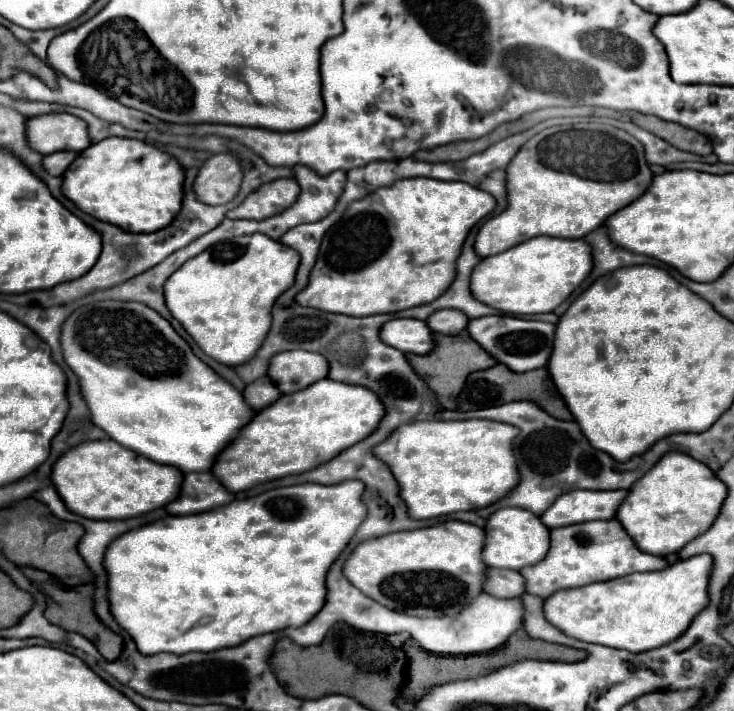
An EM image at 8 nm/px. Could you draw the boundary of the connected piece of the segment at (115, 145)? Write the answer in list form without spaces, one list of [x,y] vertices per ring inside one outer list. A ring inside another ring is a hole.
[[[106,138],[90,144],[62,174],[62,194],[82,212],[140,234],[166,228],[182,206],[182,166],[160,152],[132,138]]]

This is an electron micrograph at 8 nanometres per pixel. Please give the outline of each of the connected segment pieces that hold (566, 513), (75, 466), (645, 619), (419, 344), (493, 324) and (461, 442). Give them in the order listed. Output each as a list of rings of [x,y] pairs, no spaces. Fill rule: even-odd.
[[[572,490],[562,494],[542,516],[540,520],[548,528],[588,522],[588,520],[610,520],[616,518],[620,504],[626,500],[628,490]]]
[[[114,440],[84,442],[68,450],[52,470],[52,480],[70,512],[90,520],[126,520],[164,508],[180,496],[184,474],[156,464]]]
[[[698,554],[668,566],[664,572],[636,572],[608,584],[588,584],[576,592],[556,592],[544,604],[548,620],[572,638],[628,652],[646,652],[678,640],[692,620],[710,604],[708,584],[712,556]]]
[[[396,318],[390,320],[382,326],[380,330],[380,338],[408,354],[428,354],[434,350],[434,338],[432,338],[432,330],[428,328],[428,324],[424,320],[410,320],[410,318]]]
[[[482,316],[470,320],[468,332],[470,336],[496,360],[506,364],[514,372],[528,372],[548,364],[554,350],[554,324],[540,320],[522,320],[514,316]]]
[[[450,420],[450,422],[416,422],[400,426],[388,442],[374,448],[380,460],[390,464],[392,474],[400,484],[400,496],[408,504],[412,520],[430,520],[450,516],[454,512],[470,512],[486,508],[506,498],[520,484],[518,460],[514,454],[516,426],[494,420]]]

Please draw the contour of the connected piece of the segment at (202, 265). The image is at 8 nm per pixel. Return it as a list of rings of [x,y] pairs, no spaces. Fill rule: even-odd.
[[[256,232],[252,236],[232,238],[214,244],[200,256],[184,262],[182,268],[178,268],[168,278],[168,284],[164,284],[166,304],[172,316],[198,342],[198,346],[206,356],[226,366],[240,366],[252,360],[262,342],[266,340],[272,326],[272,306],[276,304],[276,298],[280,298],[280,294],[284,294],[294,284],[298,264],[300,254],[294,248],[284,246],[282,242],[272,240],[266,234]]]

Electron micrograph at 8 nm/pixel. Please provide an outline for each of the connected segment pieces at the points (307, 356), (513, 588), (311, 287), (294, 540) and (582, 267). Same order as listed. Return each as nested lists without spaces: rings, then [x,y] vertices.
[[[308,350],[280,352],[270,360],[268,376],[282,394],[298,392],[328,376],[328,362],[322,354]]]
[[[492,568],[486,572],[486,592],[502,598],[520,598],[526,594],[526,580],[520,572]]]
[[[432,178],[398,180],[392,188],[378,188],[364,200],[348,206],[342,220],[322,240],[320,256],[308,286],[296,296],[300,306],[346,316],[392,314],[440,298],[456,278],[456,260],[470,230],[496,208],[496,200],[482,188],[466,182],[440,182]]]
[[[346,480],[340,484],[332,486],[322,486],[322,484],[298,484],[298,486],[286,486],[286,488],[274,488],[268,490],[260,496],[254,498],[244,498],[244,500],[234,500],[228,504],[228,508],[218,508],[216,512],[202,512],[200,516],[168,516],[164,520],[152,522],[144,528],[138,528],[136,532],[128,532],[128,536],[120,536],[112,548],[108,548],[108,556],[104,566],[108,568],[108,596],[112,604],[112,614],[120,622],[120,626],[136,640],[136,646],[140,652],[146,654],[186,654],[186,652],[214,652],[220,648],[234,648],[244,644],[246,640],[270,632],[280,632],[286,628],[300,628],[308,624],[316,612],[324,608],[324,600],[328,594],[326,588],[326,576],[332,564],[338,560],[342,550],[350,544],[354,538],[358,526],[366,520],[368,508],[362,502],[364,494],[364,484],[360,480]]]
[[[538,236],[518,244],[510,252],[484,258],[472,274],[472,294],[508,314],[542,314],[558,308],[594,268],[592,248],[583,239],[561,239]]]

